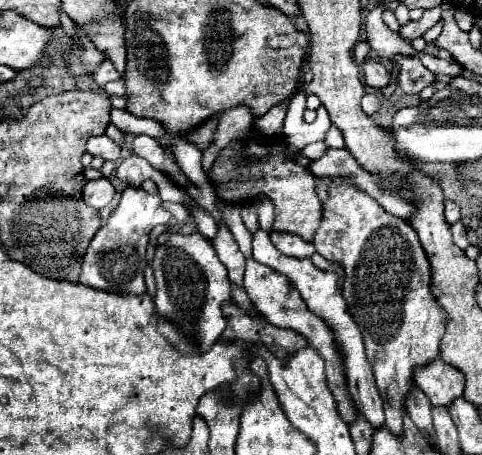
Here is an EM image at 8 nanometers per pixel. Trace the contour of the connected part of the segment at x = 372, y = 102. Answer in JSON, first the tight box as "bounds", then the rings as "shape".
{"bounds":[361,91,381,115],"shape":[[[369,91],[369,93],[363,95],[361,105],[363,105],[363,111],[365,111],[367,115],[375,115],[375,113],[379,111],[379,107],[381,107],[381,99],[379,99],[377,93],[371,93],[371,91]]]}

